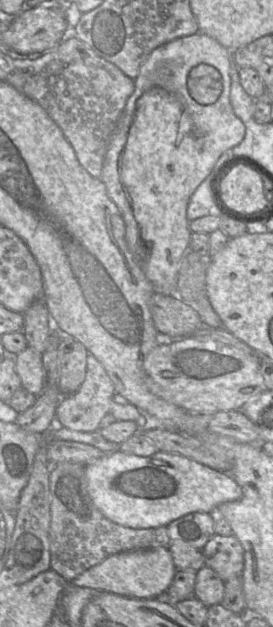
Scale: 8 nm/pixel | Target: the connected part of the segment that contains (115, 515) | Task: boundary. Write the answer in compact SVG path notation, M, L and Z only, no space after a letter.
M121 451L105 454L85 465L82 492L87 504L102 520L126 530L146 530L165 527L187 514L214 514L223 503L237 501L242 488L229 475L211 469L177 453L156 452L150 457L139 457Z

